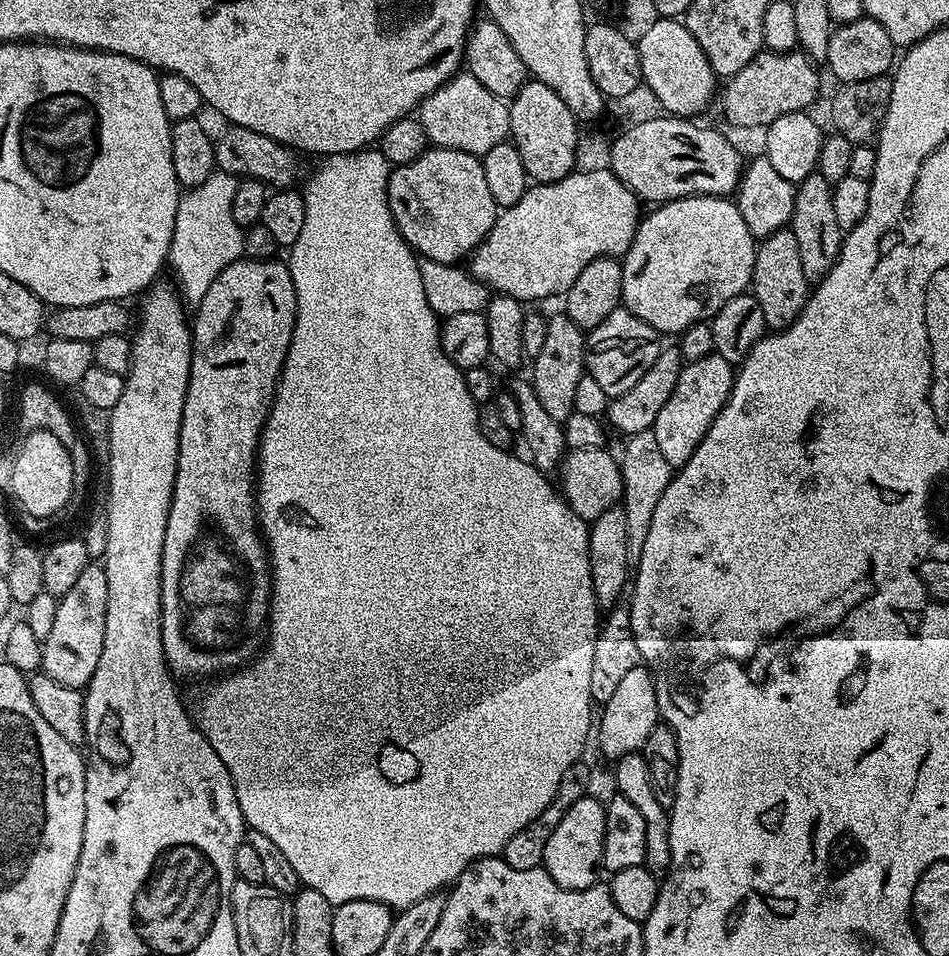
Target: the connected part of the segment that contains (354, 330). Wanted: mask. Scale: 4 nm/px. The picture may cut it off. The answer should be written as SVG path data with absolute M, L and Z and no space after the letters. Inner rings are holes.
M361 150L361 151L359 151L359 152L343 152L343 153L342 153L342 154L338 154L338 155L337 155L337 156L330 156L330 157L327 157L327 158L324 158L324 159L321 159L321 160L320 160L320 161L319 161L319 163L320 163L320 165L318 165L318 166L317 166L317 168L316 168L316 173L314 173L314 174L313 174L313 176L312 176L312 177L310 177L310 178L309 178L309 180L308 180L308 185L306 185L306 186L305 186L305 188L302 188L302 195L303 195L303 198L304 198L304 201L305 201L305 202L306 202L306 219L305 219L305 221L304 221L304 224L303 224L303 226L302 226L302 234L298 234L298 242L294 242L294 243L293 243L293 244L291 244L291 246L290 246L290 251L289 251L289 252L292 252L292 253L290 253L290 254L289 254L289 256L286 256L286 263L287 263L287 266L288 266L288 269L289 269L289 270L290 270L290 274L291 274L291 275L292 275L292 277L293 277L293 278L294 278L294 290L295 290L295 291L296 291L296 325L295 325L295 326L294 326L294 334L293 334L293 335L292 335L292 341L291 341L291 342L290 342L290 350L289 350L289 351L288 351L288 353L287 353L287 354L286 354L286 362L285 362L285 363L284 363L284 365L283 365L283 366L282 366L282 374L281 374L281 375L280 375L280 380L279 380L279 382L278 382L278 383L277 383L277 384L276 384L276 396L275 396L275 398L274 398L274 399L273 399L273 400L272 400L272 408L271 408L271 410L269 410L269 412L268 412L268 420L267 420L267 421L266 421L266 423L265 423L265 424L264 424L264 429L263 429L263 430L262 430L262 434L261 434L261 435L260 435L260 447L259 447L259 449L258 449L258 459L257 459L257 462L256 462L256 483L255 483L255 485L256 485L256 514L257 514L257 517L258 517L258 527L259 527L259 529L260 529L260 531L261 531L261 533L262 533L262 535L263 535L263 538L264 538L264 543L265 543L265 545L266 545L266 547L267 547L267 549L268 549L268 558L269 558L269 561L270 561L270 567L271 567L271 569L272 569L272 603L271 603L271 605L270 605L270 607L269 607L269 610L268 610L268 623L267 623L267 625L266 625L266 643L265 643L265 644L264 644L264 645L263 645L263 648L262 648L262 651L261 651L261 652L260 652L260 653L259 653L259 655L257 655L257 656L256 656L256 657L255 657L255 659L253 659L253 660L252 660L252 661L251 661L251 663L249 663L249 664L248 664L248 665L247 665L247 666L244 666L244 667L241 667L241 668L240 668L240 669L239 669L239 670L233 670L233 671L231 671L231 672L229 672L229 673L227 673L227 674L224 674L224 675L221 675L221 676L220 676L220 677L219 677L219 679L217 679L217 680L216 680L216 681L215 681L215 682L212 682L212 683L216 683L216 682L217 682L217 684L212 684L212 685L210 685L210 686L209 686L209 688L208 688L208 689L206 689L206 690L205 690L205 692L204 692L204 697L202 697L202 698L201 698L201 700L200 700L200 720L199 720L199 716L198 716L198 727L199 727L199 730L200 730L200 733L202 733L202 735L203 735L203 736L204 736L204 737L205 737L205 738L206 738L206 742L210 742L210 746L214 746L214 750L215 750L215 751L216 751L216 753L217 753L217 754L218 754L218 758L222 758L222 762L226 762L226 770L230 770L230 778L231 778L231 779L232 779L232 781L233 781L233 782L234 782L234 790L235 790L235 791L236 791L236 793L237 793L237 794L238 794L238 806L239 806L239 807L240 807L240 809L241 809L241 810L242 810L242 814L243 814L243 815L244 815L244 823L245 823L245 825L247 825L247 827L248 827L248 828L249 828L249 829L251 829L251 831L254 831L254 832L257 832L257 833L258 833L258 834L262 834L262 835L263 835L263 836L265 836L265 837L266 837L266 838L270 838L270 842L274 842L274 846L278 846L278 850L282 850L282 854L283 854L283 856L284 856L284 857L286 857L286 859L287 859L287 860L288 860L288 861L290 861L290 866L294 866L294 870L295 870L295 872L297 872L297 873L298 873L298 878L299 878L299 879L300 879L300 882L301 882L301 885L303 885L303 887L306 887L306 888L313 888L313 889L314 889L314 890L318 890L318 894L322 894L322 898L326 898L326 899L327 899L327 900L329 900L329 902L330 902L330 903L332 903L332 904L333 904L333 906L335 906L335 905L337 905L337 904L345 904L345 903L346 903L346 902L354 902L354 901L355 901L355 900L369 900L369 901L370 901L370 902L382 902L382 903L383 903L383 904L385 904L385 905L386 905L386 906L387 906L387 908L391 908L391 909L393 909L393 910L399 910L399 909L401 909L401 908L408 908L408 907L409 907L409 906L410 906L410 905L411 905L411 904L413 904L413 903L414 903L414 902L418 902L418 901L419 901L419 900L421 900L421 899L422 899L422 898L426 898L426 897L427 897L427 896L434 896L434 895L437 895L437 893L439 893L439 892L440 892L440 891L441 891L441 890L444 890L444 889L447 889L447 888L448 888L448 887L449 887L449 886L451 886L451 885L453 885L453 884L455 884L455 883L456 883L456 880L457 880L457 879L458 879L458 878L459 878L459 876L461 876L461 874L462 874L462 873L464 873L464 871L466 871L466 870L467 870L467 869L468 869L468 867L470 867L470 866L471 866L471 864L473 864L473 862L474 862L474 861L475 861L475 860L481 860L481 859L482 859L482 858L486 858L486 857L487 857L487 856L500 856L500 855L501 855L501 853L503 853L503 850L504 850L504 847L505 847L505 846L506 846L506 842L510 842L510 838L514 838L514 834L518 834L518 830L522 830L522 826L530 826L530 822L534 822L534 818L538 818L538 814L542 814L542 810L546 810L546 806L550 806L550 798L554 798L554 790L558 790L558 782L562 782L562 774L566 774L566 770L570 770L570 766L574 766L574 765L575 765L575 764L579 764L579 763L581 763L581 760L582 760L582 757L583 757L583 756L580 756L580 755L582 755L582 754L583 754L583 752L584 752L584 747L586 747L586 746L587 746L587 744L588 744L588 738L589 738L589 742L590 742L590 737L591 737L591 736L592 736L592 735L593 735L593 732L594 732L594 714L593 714L593 718L592 718L592 709L594 709L594 703L593 703L593 701L592 701L592 698L591 698L591 692L590 692L590 676L591 676L591 670L592 670L592 669L593 669L593 661L594 661L594 646L595 646L595 640L596 640L596 636L597 636L597 635L599 635L599 633L600 633L600 627L601 627L601 623L602 623L602 612L601 612L601 609L600 609L600 608L599 608L599 607L598 607L598 605L597 605L597 602L596 602L596 599L595 599L595 598L594 598L594 582L590 582L590 554L589 554L589 553L588 553L588 529L589 529L589 527L590 527L590 524L589 524L589 521L586 521L586 520L583 520L583 519L582 519L582 518L578 518L578 514L574 514L574 510L570 510L570 509L569 509L569 508L568 508L568 503L566 503L566 502L565 502L565 500L564 500L564 497L563 497L563 495L561 495L561 493L560 493L560 492L559 492L559 491L557 491L557 489L556 489L556 488L555 488L555 487L554 487L554 484L553 484L553 481L552 481L552 484L551 484L551 482L550 482L550 481L548 481L548 480L551 480L551 479L549 479L549 477L548 477L548 476L547 476L547 475L545 475L545 473L542 473L542 472L540 472L540 471L538 471L538 470L537 470L537 469L536 469L536 466L535 466L535 464L533 464L533 463L532 463L532 461L531 461L531 459L528 459L528 458L525 458L525 457L524 457L524 456L523 456L523 455L521 455L521 456L522 456L522 457L520 457L520 456L511 456L511 455L512 455L512 454L513 454L513 453L512 453L512 452L511 452L511 451L508 451L508 450L505 450L505 449L503 449L503 448L499 448L499 447L498 447L498 446L490 446L490 442L486 442L486 438L482 438L482 430L481 430L481 429L480 429L480 427L479 427L479 426L478 426L478 418L479 418L479 417L480 417L480 408L479 408L479 407L478 407L478 406L477 406L477 405L476 405L476 403L475 403L475 402L474 402L474 398L470 398L470 390L466 390L466 382L465 382L465 381L464 381L464 372L463 372L463 371L462 371L462 369L461 369L461 368L460 368L460 367L458 367L458 365L457 365L457 364L455 364L455 363L454 363L454 362L450 362L450 358L446 358L446 357L445 357L445 356L444 356L444 351L443 351L443 350L441 350L441 348L440 348L440 330L441 330L441 327L442 327L442 324L441 324L441 321L440 321L440 320L439 320L439 319L438 319L438 315L437 315L437 314L436 314L436 312L435 312L435 311L434 311L434 309L432 309L432 308L431 308L431 306L430 306L430 305L428 305L428 302L427 302L427 298L426 298L426 291L425 291L425 290L424 290L424 289L423 289L423 284L422 284L422 276L421 276L421 275L420 275L420 273L419 273L419 266L420 266L420 260L419 260L419 259L418 259L418 256L417 256L417 253L415 253L415 252L413 252L413 250L412 250L412 248L411 248L411 246L410 246L410 245L408 245L408 244L407 244L407 242L405 242L405 241L404 241L404 239L403 239L403 238L402 238L402 234L401 234L401 233L400 233L400 231L399 231L399 230L398 230L398 226L397 226L397 225L396 225L396 222L395 222L395 220L394 220L394 218L393 218L393 217L392 217L392 208L391 208L391 206L389 206L389 205L388 205L388 173L389 173L389 171L390 171L390 165L389 165L389 162L388 162L388 160L387 160L387 158L385 158L385 156L384 156L384 155L382 155L382 153L381 153L381 152L379 152L379 150Z

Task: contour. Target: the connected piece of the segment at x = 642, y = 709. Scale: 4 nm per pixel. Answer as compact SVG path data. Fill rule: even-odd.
M638 665L627 673L617 685L610 700L602 706L602 716L598 718L595 741L604 757L610 762L620 760L628 753L641 751L650 736L650 731L660 722L660 707L657 704L657 690L652 674L645 665Z

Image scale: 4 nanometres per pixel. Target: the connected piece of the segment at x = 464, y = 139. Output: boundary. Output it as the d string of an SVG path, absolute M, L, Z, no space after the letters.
M460 72L420 104L418 118L435 147L483 156L509 137L508 104L482 86L469 72Z

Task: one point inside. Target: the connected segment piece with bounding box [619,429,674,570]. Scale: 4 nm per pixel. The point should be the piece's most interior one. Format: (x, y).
(645, 473)

